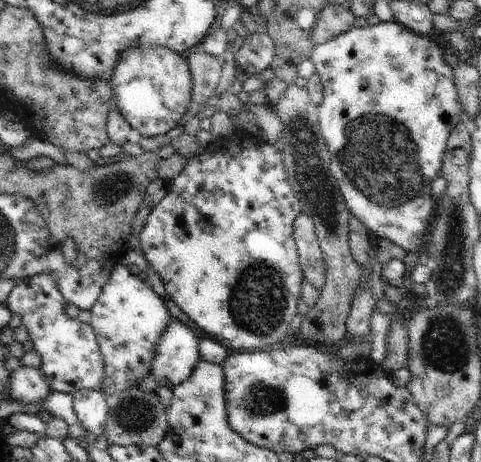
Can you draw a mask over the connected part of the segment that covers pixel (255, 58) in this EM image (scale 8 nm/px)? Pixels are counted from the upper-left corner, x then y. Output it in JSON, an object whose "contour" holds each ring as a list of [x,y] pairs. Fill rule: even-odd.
{"contour":[[[256,31],[248,34],[234,57],[245,77],[264,72],[272,64],[274,55],[275,44],[270,35],[266,31]]]}

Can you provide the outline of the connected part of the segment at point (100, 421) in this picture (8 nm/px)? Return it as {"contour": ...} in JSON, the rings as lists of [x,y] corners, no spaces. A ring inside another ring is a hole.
{"contour":[[[82,389],[73,394],[73,409],[76,413],[81,426],[88,429],[99,439],[102,438],[102,431],[105,429],[104,425],[109,415],[109,406],[107,403],[107,396],[102,391]]]}

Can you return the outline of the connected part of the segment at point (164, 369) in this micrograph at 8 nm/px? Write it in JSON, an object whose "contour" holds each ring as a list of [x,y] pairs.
{"contour":[[[172,319],[169,327],[164,331],[155,349],[155,359],[152,363],[151,373],[158,385],[177,387],[190,378],[196,365],[202,361],[199,353],[199,336],[181,321]]]}

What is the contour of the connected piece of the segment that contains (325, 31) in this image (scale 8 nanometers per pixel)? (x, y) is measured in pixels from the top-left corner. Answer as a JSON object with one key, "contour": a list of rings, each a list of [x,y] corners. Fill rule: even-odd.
{"contour":[[[326,3],[312,29],[311,41],[316,45],[336,38],[354,27],[356,17],[342,5]]]}

